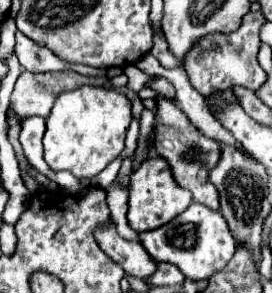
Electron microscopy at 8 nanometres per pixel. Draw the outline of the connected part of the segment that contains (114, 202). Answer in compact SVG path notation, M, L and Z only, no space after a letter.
M112 183L112 185L106 189L106 193L108 193L110 217L112 217L118 233L120 233L124 239L128 239L128 241L138 241L138 243L140 243L138 233L134 233L134 231L130 229L128 219L126 219L126 213L128 213L128 193L126 193L122 187L118 187L116 183Z

